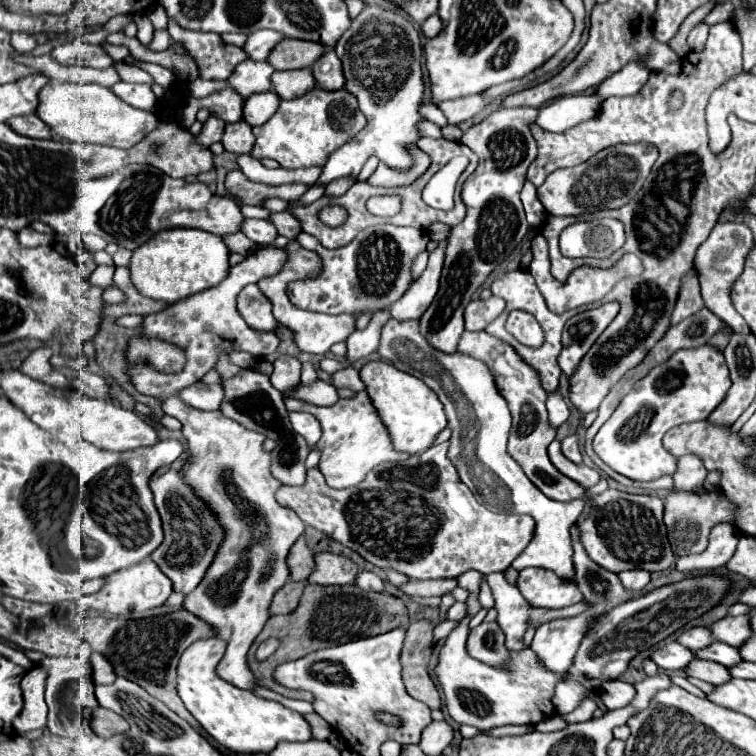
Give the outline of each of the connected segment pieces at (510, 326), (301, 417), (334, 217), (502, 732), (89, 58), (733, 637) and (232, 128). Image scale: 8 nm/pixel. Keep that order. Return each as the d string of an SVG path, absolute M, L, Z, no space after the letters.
M511 311L507 319L507 331L527 347L541 347L545 341L539 323L527 311Z
M289 413L289 419L291 419L293 429L301 437L305 437L307 445L313 449L317 445L317 441L321 439L321 425L319 425L319 421L313 415L309 415L309 413Z
M328 205L319 212L319 218L330 227L338 227L346 221L347 212L342 206Z
M506 725L502 727L497 727L494 729L491 729L490 731L485 731L485 734L490 734L490 736L493 737L502 737L502 736L514 736L514 735L523 735L525 733L528 733L529 731L532 731L534 729L534 726L530 725Z
M75 39L73 43L65 43L53 49L51 55L59 65L81 65L81 67L93 67L93 69L107 69L113 65L111 57L103 53L101 45L89 45L81 39Z
M727 615L719 621L715 621L713 625L709 625L709 631L715 641L729 643L731 647L743 645L743 641L747 641L747 637L751 637L751 633L753 633L749 627L749 619L745 615L739 615L739 617Z
M245 121L227 123L221 143L223 143L225 151L229 151L229 153L235 153L235 155L249 153L255 143L255 137L251 133L251 125L247 125Z

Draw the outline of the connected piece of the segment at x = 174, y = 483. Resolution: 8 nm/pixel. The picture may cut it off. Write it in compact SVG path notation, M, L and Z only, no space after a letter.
M169 471L161 477L151 477L149 483L153 495L155 495L155 505L159 509L161 521L163 521L163 533L165 539L163 543L151 553L151 559L159 565L159 569L173 581L175 591L191 593L195 585L203 579L203 573L207 565L211 565L211 557L215 555L215 545L221 541L221 529L211 513L207 513L207 507L203 501L199 501L191 489L185 485L181 475L177 471Z

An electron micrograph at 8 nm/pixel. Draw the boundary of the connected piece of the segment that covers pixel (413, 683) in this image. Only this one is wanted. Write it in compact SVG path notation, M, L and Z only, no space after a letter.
M427 621L411 623L401 651L403 683L413 699L423 701L429 709L441 709L441 695L427 673L431 657L433 625Z

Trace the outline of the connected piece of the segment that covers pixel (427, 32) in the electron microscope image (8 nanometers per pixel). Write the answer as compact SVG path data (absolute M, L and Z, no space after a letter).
M431 15L431 17L421 25L421 33L423 33L427 39L435 37L439 31L441 31L441 19L439 19L439 15Z

